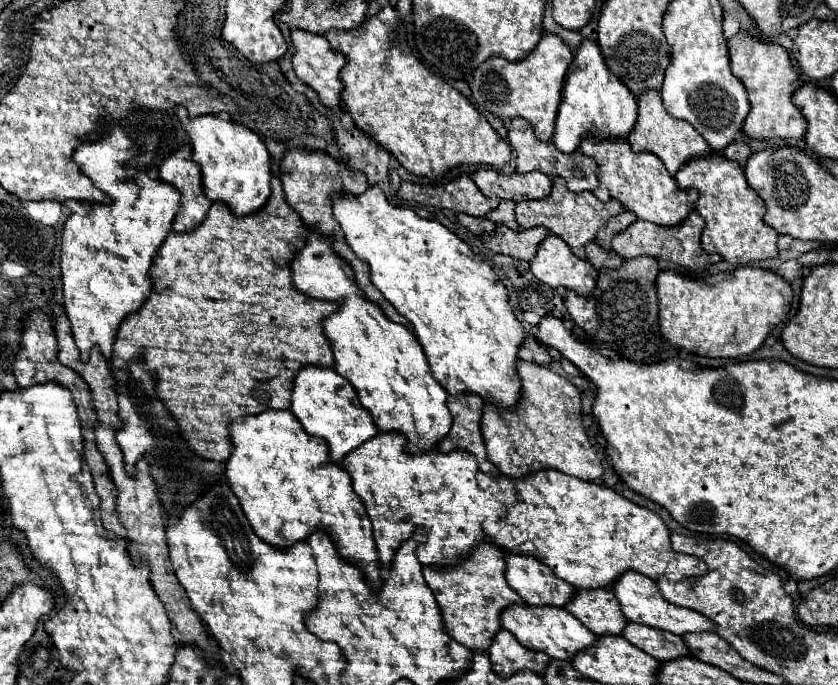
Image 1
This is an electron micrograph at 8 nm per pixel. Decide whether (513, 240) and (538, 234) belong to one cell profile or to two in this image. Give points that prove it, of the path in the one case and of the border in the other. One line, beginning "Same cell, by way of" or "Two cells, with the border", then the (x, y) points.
Same cell, by way of (523, 245)

